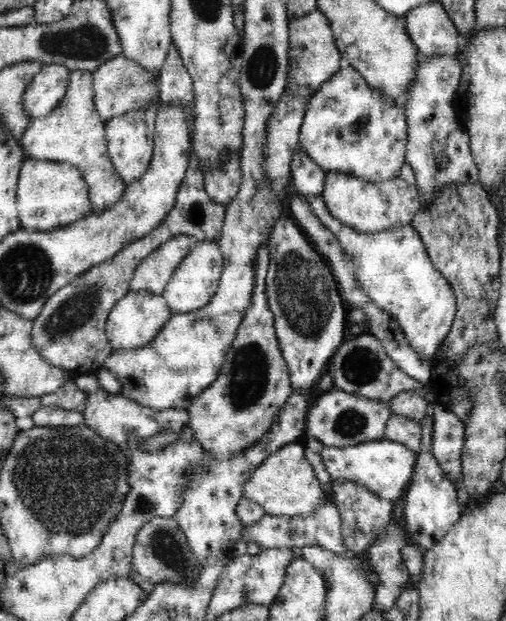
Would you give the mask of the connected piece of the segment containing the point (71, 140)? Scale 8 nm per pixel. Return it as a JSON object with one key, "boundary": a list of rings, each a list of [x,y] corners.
{"boundary":[[[71,70],[65,97],[49,116],[31,121],[19,143],[26,158],[55,160],[79,168],[87,181],[95,212],[106,211],[121,200],[126,186],[123,179],[117,175],[109,157],[105,141],[105,121],[101,120],[95,107],[94,80],[91,71]]]}

